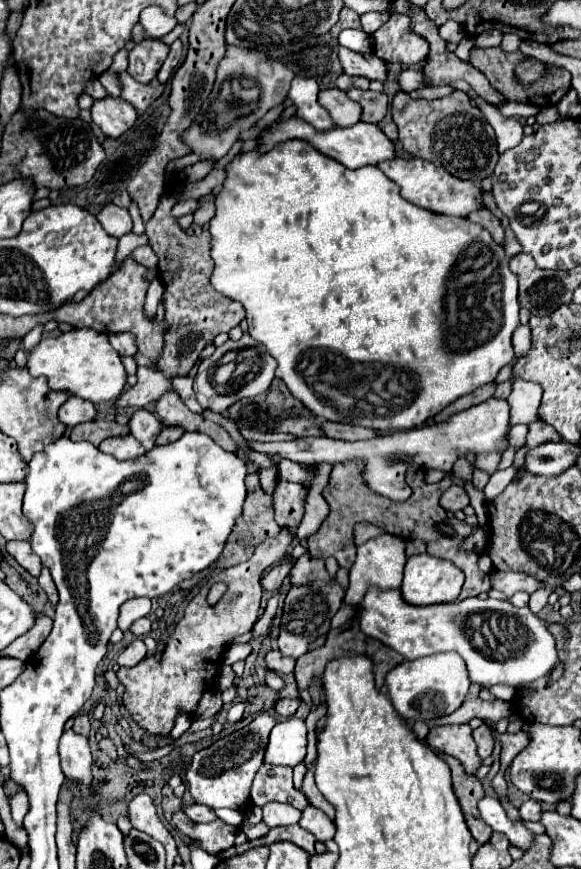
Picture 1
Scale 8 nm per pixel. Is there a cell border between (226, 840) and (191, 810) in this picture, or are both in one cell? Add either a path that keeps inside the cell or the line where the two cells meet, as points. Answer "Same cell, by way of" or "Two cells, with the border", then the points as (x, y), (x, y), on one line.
Two cells, with the border (183, 808), (184, 813), (194, 823), (204, 824), (211, 823), (213, 820), (219, 820)

